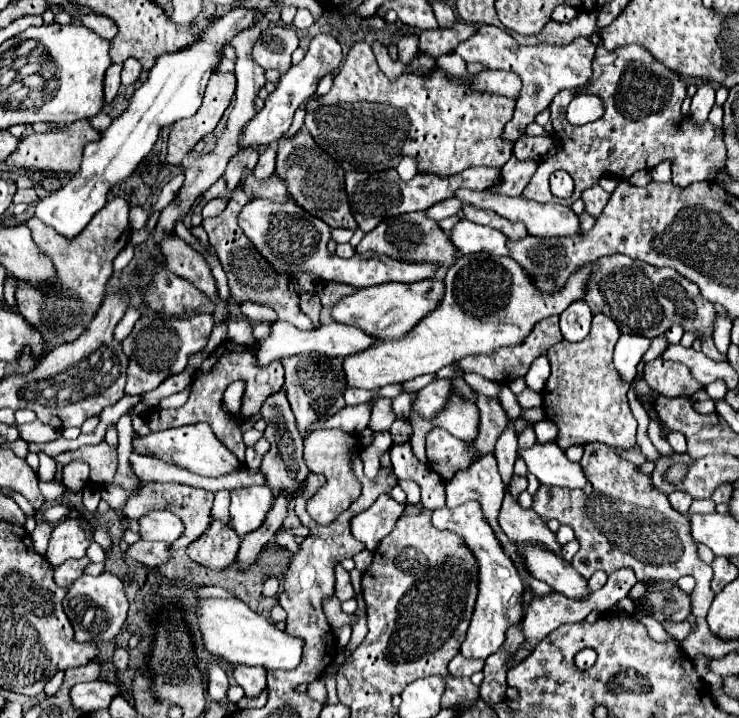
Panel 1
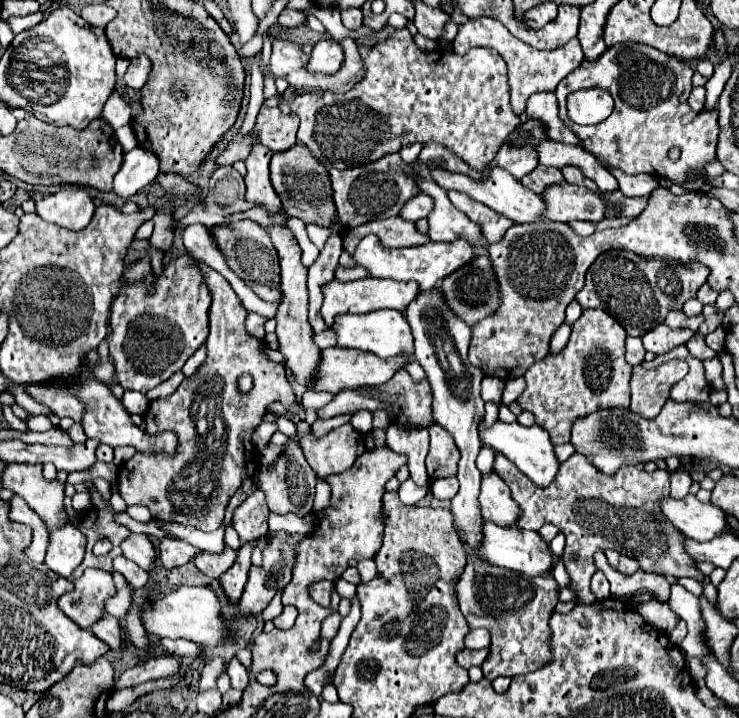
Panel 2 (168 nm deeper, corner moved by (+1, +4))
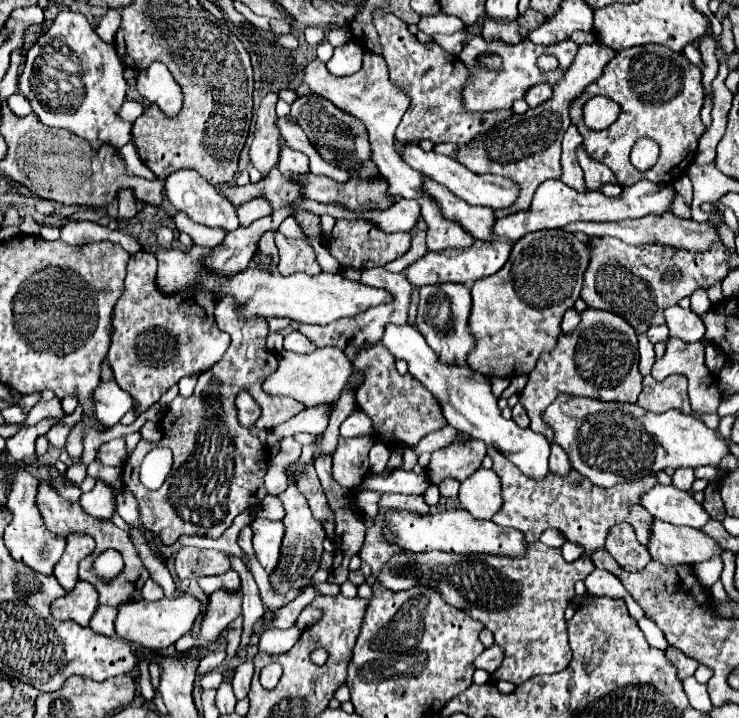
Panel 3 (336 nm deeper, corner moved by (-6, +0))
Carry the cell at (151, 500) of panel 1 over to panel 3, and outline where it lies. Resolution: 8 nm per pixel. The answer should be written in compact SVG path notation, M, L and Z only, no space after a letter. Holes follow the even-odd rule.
M225 296L217 304L215 322L223 332L227 332L231 336L231 344L229 344L227 352L223 354L223 358L219 362L215 362L207 372L203 372L203 376L199 376L193 396L189 396L189 398L177 396L169 404L167 412L163 414L161 422L159 422L161 432L163 432L161 440L159 442L139 442L135 452L123 464L123 468L129 470L129 472L123 470L123 486L127 490L131 490L131 494L135 496L135 500L139 504L141 524L149 532L157 532L165 546L171 546L181 534L219 538L231 526L231 522L237 514L241 514L245 508L255 508L267 496L267 490L263 486L263 476L267 472L269 452L263 450L265 446L259 442L257 436L251 434L249 428L241 428L237 422L235 396L239 394L239 390L243 390L243 388L251 390L251 394L255 396L255 400L259 402L259 406L263 410L261 418L255 424L257 430L269 430L273 426L279 426L279 424L291 420L293 416L297 416L301 410L305 410L305 406L299 404L297 400L291 400L287 396L267 396L267 392L263 392L263 378L271 376L271 372L275 372L275 364L277 364L277 354L269 352L265 348L265 340L269 334L267 320L239 320L239 316L235 316L235 304L231 304L231 300L227 300L227 296ZM155 446L169 446L171 448L173 468L171 468L165 484L153 492L141 484L139 468L141 468L145 454L149 450L153 450Z

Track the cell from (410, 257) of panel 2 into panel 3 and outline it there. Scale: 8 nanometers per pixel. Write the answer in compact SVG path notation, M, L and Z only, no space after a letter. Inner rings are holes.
M473 240L471 248L451 248L451 250L443 250L443 252L427 252L423 258L419 258L411 266L407 266L403 274L407 276L407 280L415 288L421 288L421 286L427 286L427 284L445 284L445 282L471 286L479 278L495 274L507 262L509 252L511 252L511 244L509 242Z

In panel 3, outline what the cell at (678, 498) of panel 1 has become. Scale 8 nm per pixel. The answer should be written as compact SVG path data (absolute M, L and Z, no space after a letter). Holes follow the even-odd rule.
M677 468L675 474L673 474L673 486L683 490L683 492L689 492L691 486L695 482L695 474L691 468Z

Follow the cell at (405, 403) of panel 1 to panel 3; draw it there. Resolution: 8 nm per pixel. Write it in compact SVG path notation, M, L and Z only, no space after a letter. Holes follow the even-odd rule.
M319 404L315 408L305 408L301 414L297 414L291 422L285 422L269 432L267 446L271 448L279 438L293 436L295 432L307 432L307 434L323 434L327 428L327 420L333 412L333 404Z

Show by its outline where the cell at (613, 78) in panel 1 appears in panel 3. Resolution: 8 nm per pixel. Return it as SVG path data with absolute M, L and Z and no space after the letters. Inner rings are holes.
M643 44L617 52L615 58L605 66L603 76L597 82L589 84L583 94L571 102L569 116L583 136L585 150L595 160L607 164L617 174L621 186L631 186L639 180L673 182L683 176L695 160L699 136L701 132L705 132L705 126L699 116L703 98L705 92L701 84L701 70L693 66L685 58L685 54L671 52L669 48L659 44ZM597 94L607 94L609 98L613 98L621 106L621 116L607 130L589 132L583 124L581 110L583 104ZM639 138L655 140L661 150L659 160L647 172L637 170L629 160L629 154Z

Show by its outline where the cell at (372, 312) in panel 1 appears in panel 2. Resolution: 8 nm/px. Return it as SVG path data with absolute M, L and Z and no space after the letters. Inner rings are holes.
M362 278L362 280L354 280L354 282L338 282L338 280L332 280L328 284L324 284L322 288L322 294L324 294L324 300L322 300L322 308L320 308L320 314L324 318L324 322L328 326L334 324L336 316L342 316L342 314L362 314L362 312L374 312L374 310L382 310L382 308L396 308L396 310L406 310L406 304L410 304L416 294L420 290L416 288L416 284L400 284L400 282L394 282L394 280L382 280L382 278Z

